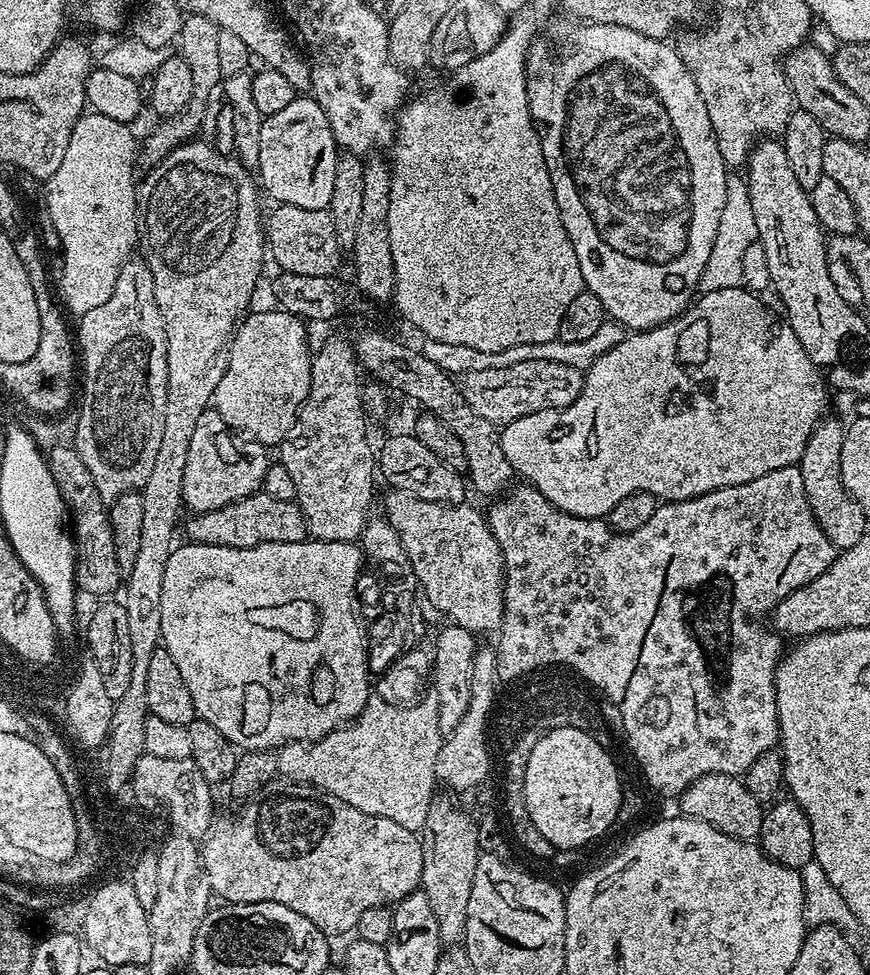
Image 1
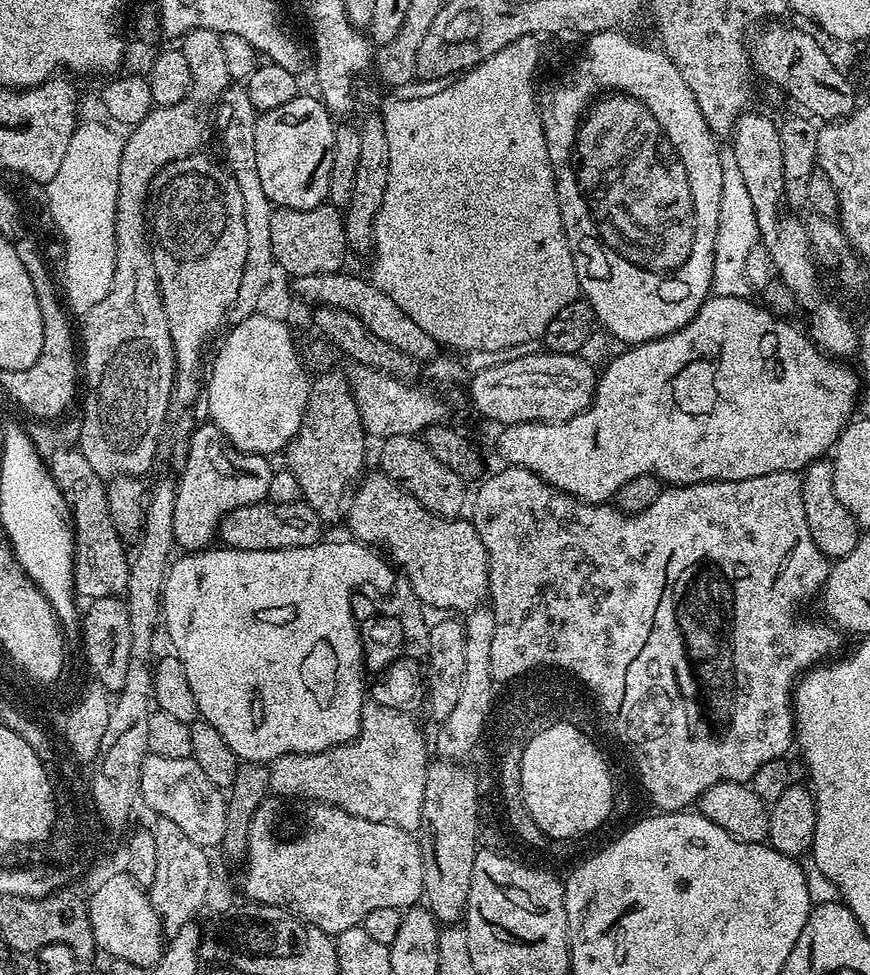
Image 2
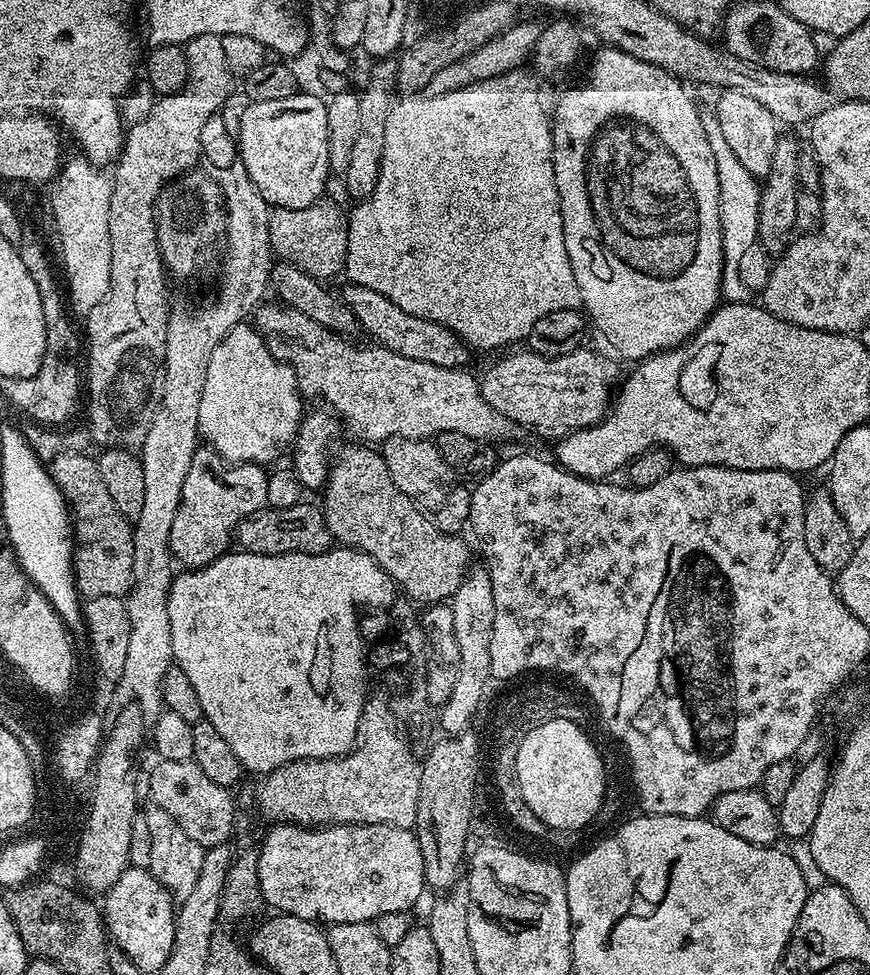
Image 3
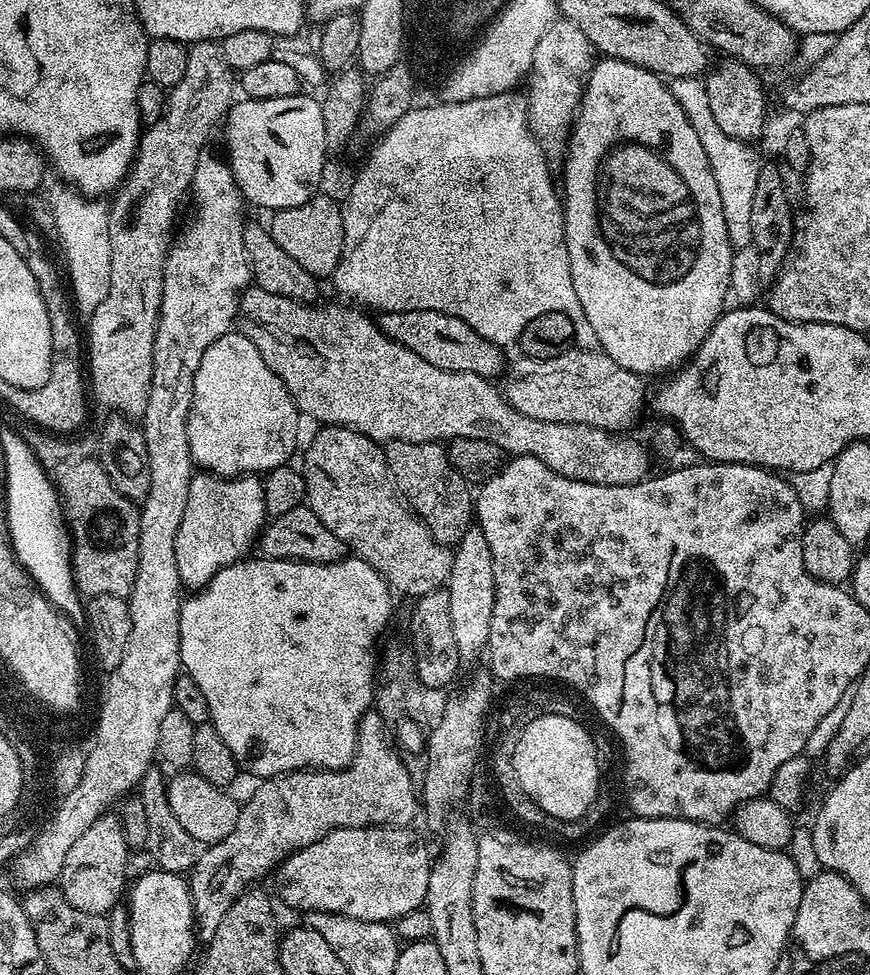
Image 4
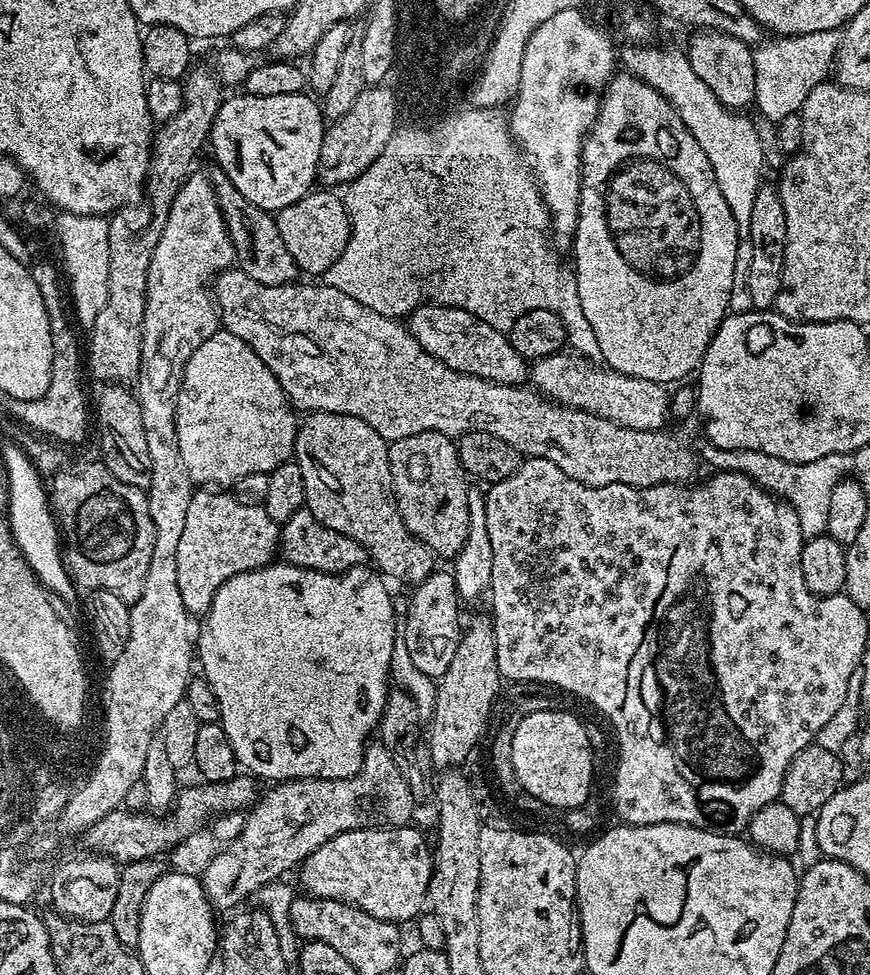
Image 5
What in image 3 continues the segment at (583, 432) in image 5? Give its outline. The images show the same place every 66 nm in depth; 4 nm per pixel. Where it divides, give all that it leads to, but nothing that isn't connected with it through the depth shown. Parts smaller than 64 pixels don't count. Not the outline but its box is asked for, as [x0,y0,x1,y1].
[254,302,526,442]

